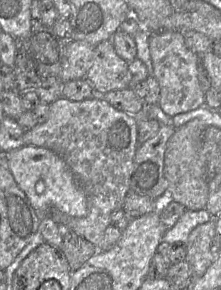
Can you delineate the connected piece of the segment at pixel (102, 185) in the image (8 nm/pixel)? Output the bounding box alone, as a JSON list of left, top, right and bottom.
[24,96,139,246]

